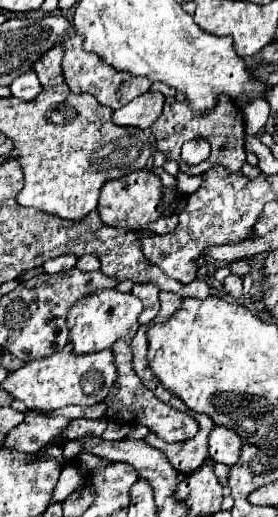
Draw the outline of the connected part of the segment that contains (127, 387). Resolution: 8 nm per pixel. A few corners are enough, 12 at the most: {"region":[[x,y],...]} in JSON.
{"region":[[131,341],[113,345],[119,377],[107,419],[185,441],[197,421],[161,403],[133,371]]}

